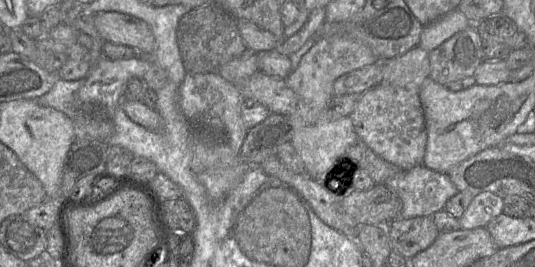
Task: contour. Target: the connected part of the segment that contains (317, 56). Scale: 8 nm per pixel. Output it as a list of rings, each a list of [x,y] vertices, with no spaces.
[[[346,36],[322,38],[302,56],[298,67],[286,77],[287,85],[295,92],[298,104],[288,116],[292,127],[290,143],[300,155],[307,175],[319,183],[326,183],[330,171],[340,163],[346,150],[358,141],[349,116],[323,120],[323,113],[334,97],[334,82],[340,76],[373,64],[378,59],[364,44]]]

